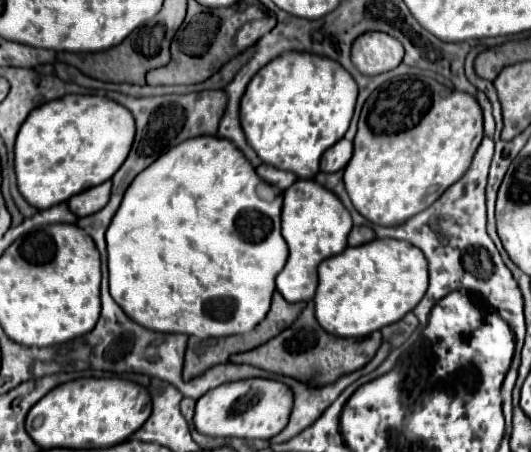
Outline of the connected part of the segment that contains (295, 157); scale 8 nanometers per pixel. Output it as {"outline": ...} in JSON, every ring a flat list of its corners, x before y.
{"outline":[[287,51,267,63,247,85,241,99,241,125,263,163,313,179,319,159,349,129,357,101,357,83,333,59]]}

